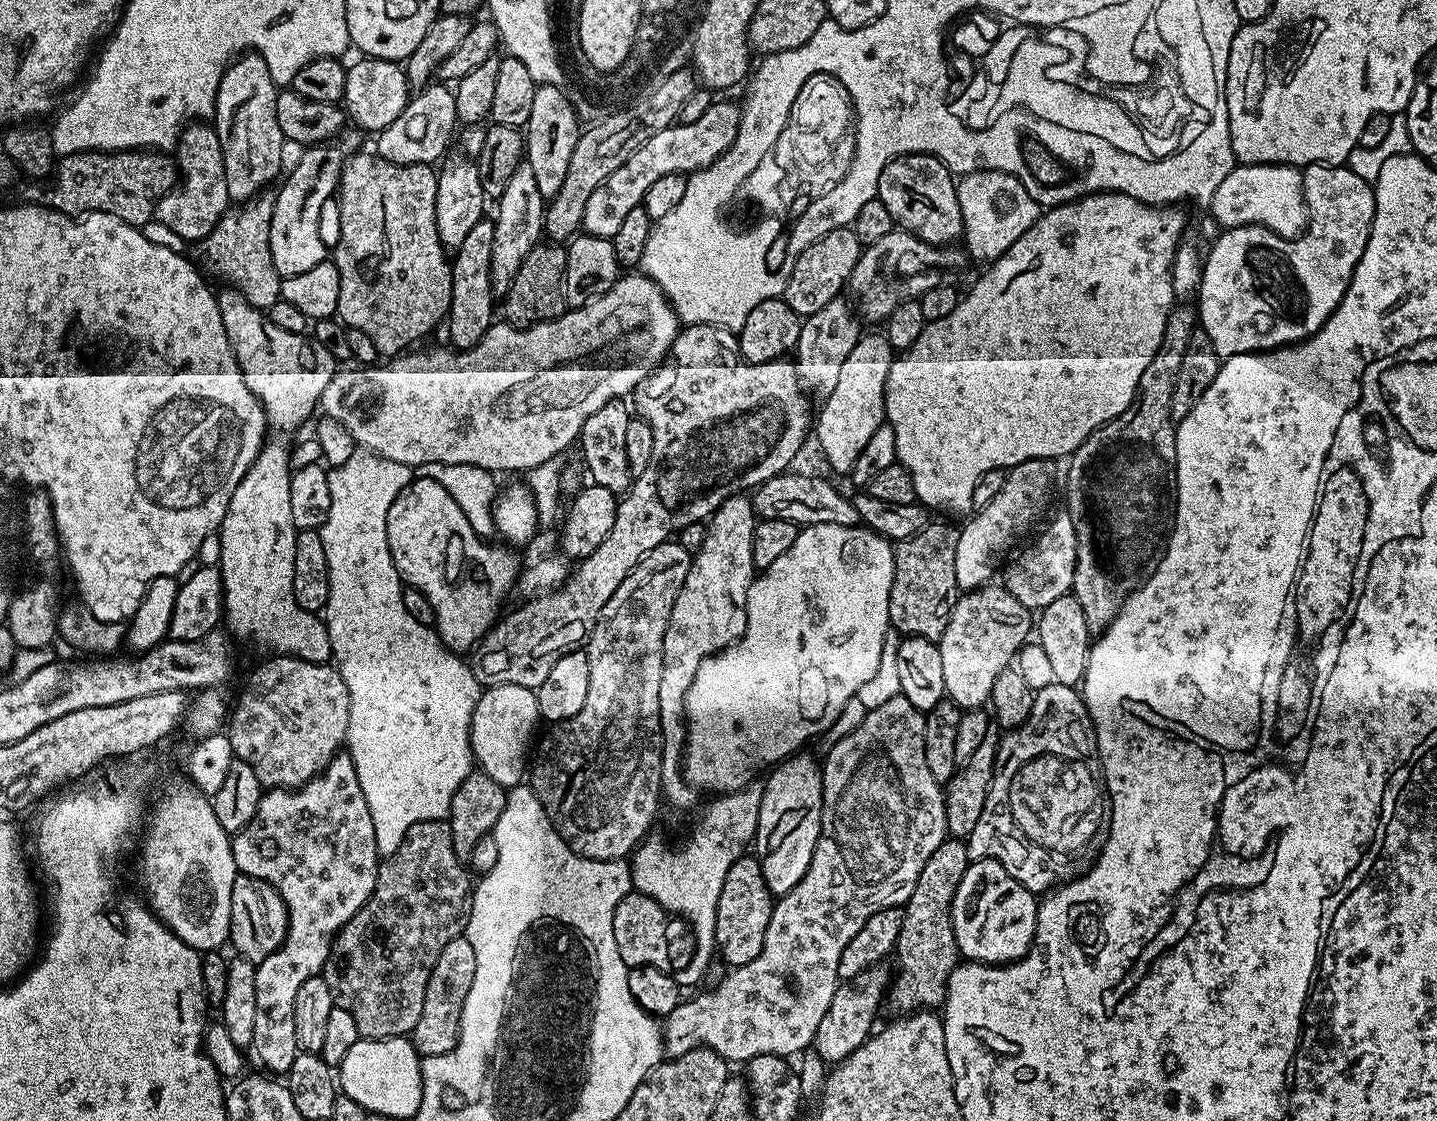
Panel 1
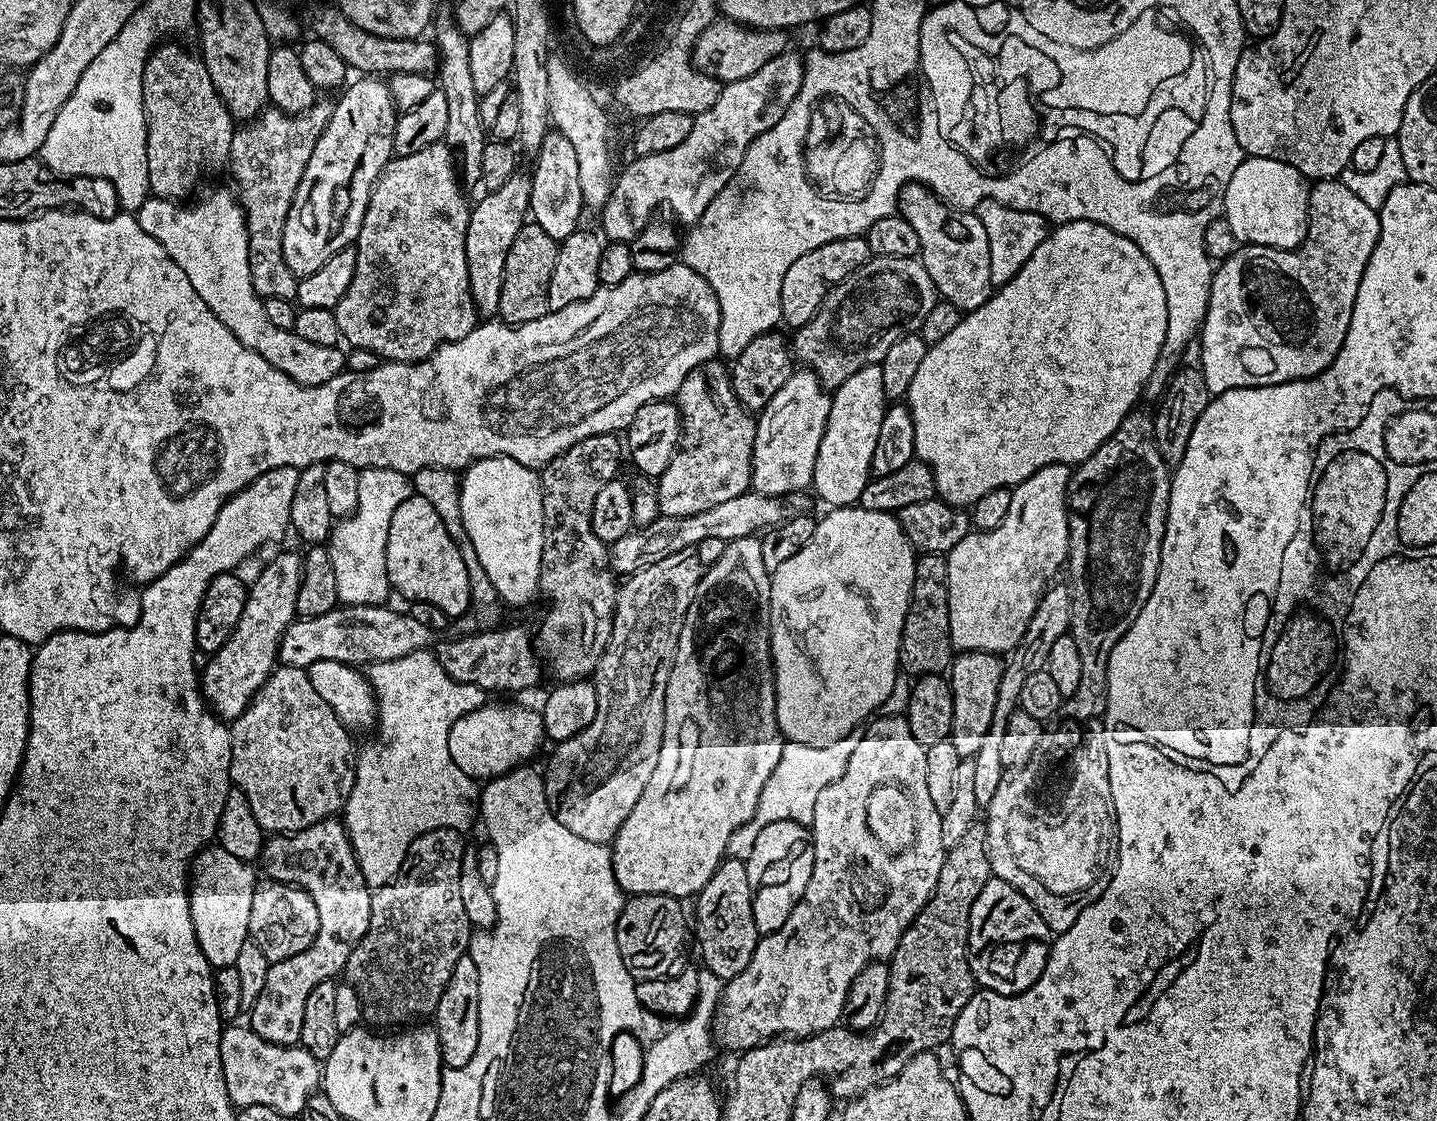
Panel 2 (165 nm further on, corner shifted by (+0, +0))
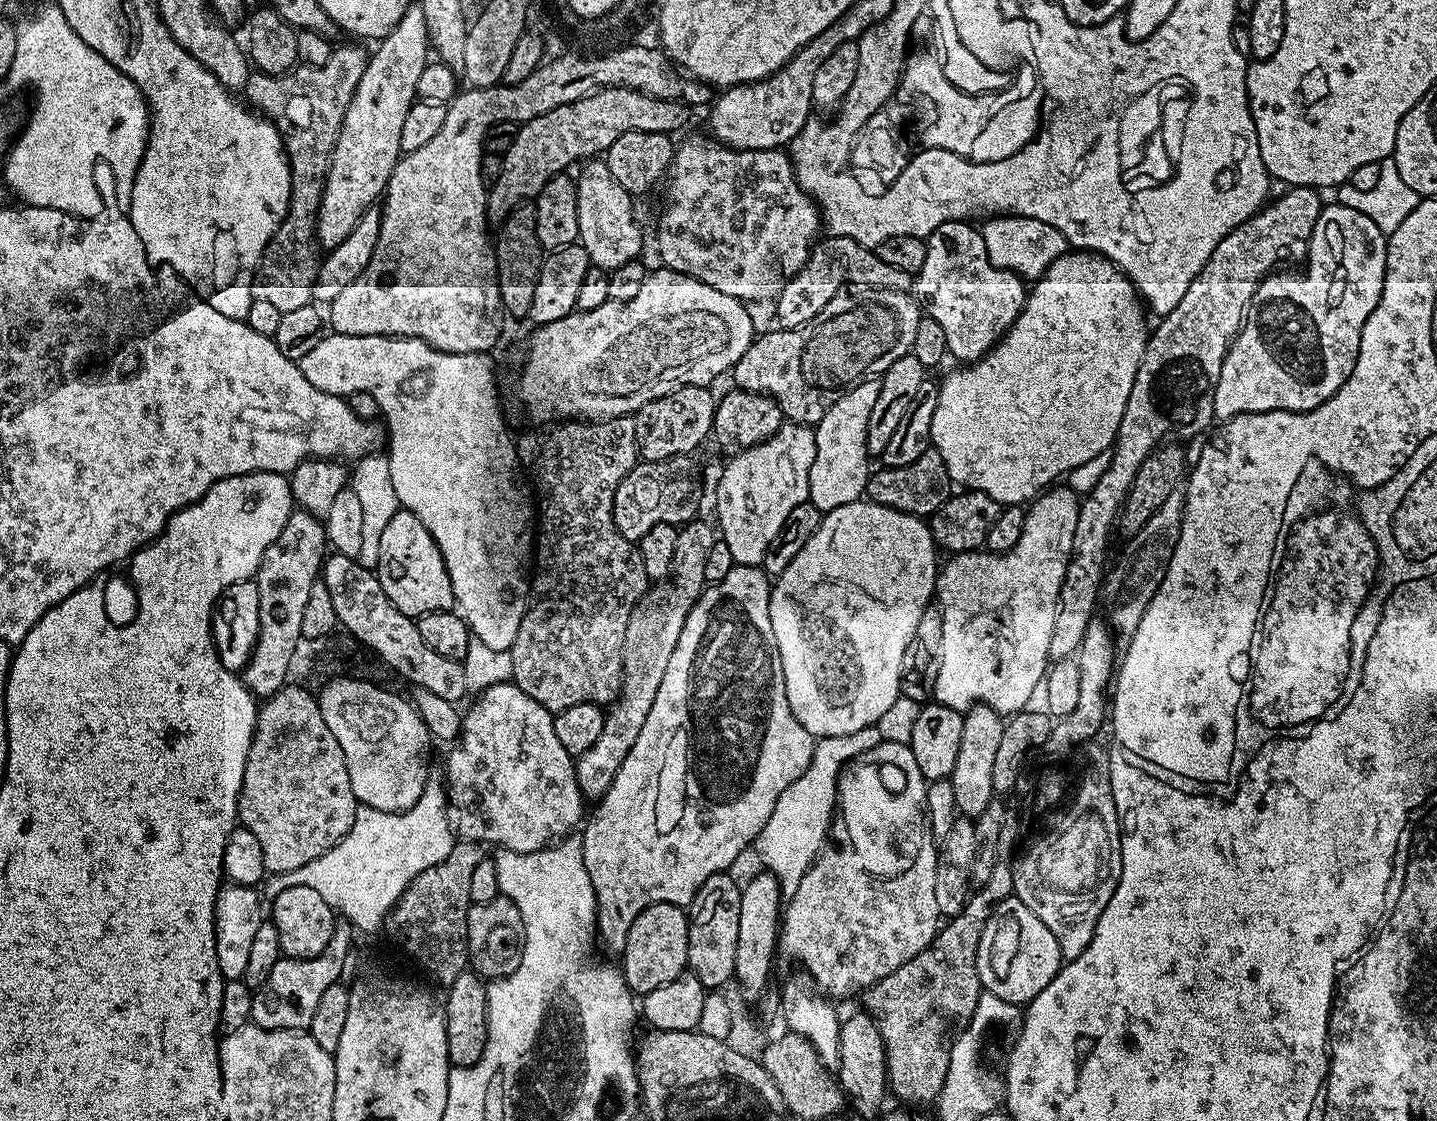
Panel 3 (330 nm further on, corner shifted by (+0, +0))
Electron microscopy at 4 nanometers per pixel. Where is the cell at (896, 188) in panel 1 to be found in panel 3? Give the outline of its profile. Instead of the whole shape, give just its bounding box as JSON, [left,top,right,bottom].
[914,220,1026,362]

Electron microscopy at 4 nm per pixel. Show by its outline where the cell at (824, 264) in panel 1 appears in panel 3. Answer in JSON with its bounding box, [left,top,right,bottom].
[774,235,914,328]

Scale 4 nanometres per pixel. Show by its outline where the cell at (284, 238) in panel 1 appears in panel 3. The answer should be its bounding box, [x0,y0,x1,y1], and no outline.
[316,2,430,250]

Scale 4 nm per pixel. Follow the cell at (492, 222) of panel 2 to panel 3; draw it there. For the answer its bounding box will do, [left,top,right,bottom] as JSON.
[488,88,689,222]

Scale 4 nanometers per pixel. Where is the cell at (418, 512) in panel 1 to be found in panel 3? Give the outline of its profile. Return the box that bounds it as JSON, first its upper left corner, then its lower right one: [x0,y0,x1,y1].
[375,511,456,618]

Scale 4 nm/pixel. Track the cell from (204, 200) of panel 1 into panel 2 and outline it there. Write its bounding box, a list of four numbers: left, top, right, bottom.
[142,42,234,201]

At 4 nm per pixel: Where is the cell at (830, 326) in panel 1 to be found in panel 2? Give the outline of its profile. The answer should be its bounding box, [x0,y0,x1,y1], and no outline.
[751,370,831,497]

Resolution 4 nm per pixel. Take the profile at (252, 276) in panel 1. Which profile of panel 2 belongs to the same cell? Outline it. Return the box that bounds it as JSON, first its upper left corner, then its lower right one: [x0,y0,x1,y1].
[226,98,332,299]

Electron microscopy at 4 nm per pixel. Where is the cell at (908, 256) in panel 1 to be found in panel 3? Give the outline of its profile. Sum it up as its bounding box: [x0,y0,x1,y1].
[730,286,922,426]

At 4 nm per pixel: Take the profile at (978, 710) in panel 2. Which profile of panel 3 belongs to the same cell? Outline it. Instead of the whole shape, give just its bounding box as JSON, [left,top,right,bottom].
[951,706,1005,818]

